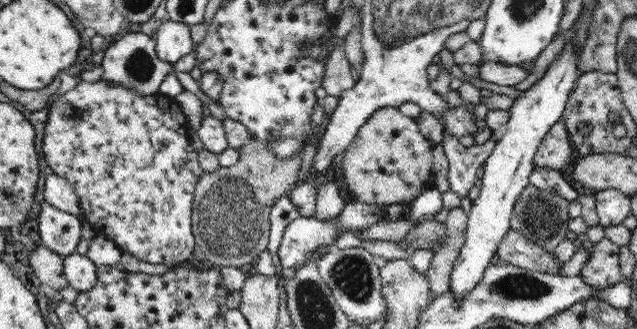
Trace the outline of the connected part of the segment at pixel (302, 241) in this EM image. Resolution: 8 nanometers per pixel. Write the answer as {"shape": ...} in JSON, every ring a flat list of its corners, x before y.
{"shape":[[353,200,351,204,345,206,345,210,339,214,337,220,333,222,321,222,317,218,295,218,287,230,285,230,285,236,283,236,283,242,279,246,279,262,283,268,299,268,303,266,309,258,317,256,323,248,325,250,333,250,335,244,337,244,337,238,343,236,345,232,355,232,355,230,367,230,369,226,381,222,383,218,383,212,379,212,379,206,371,206,371,204,363,204,363,202,357,202]]}

